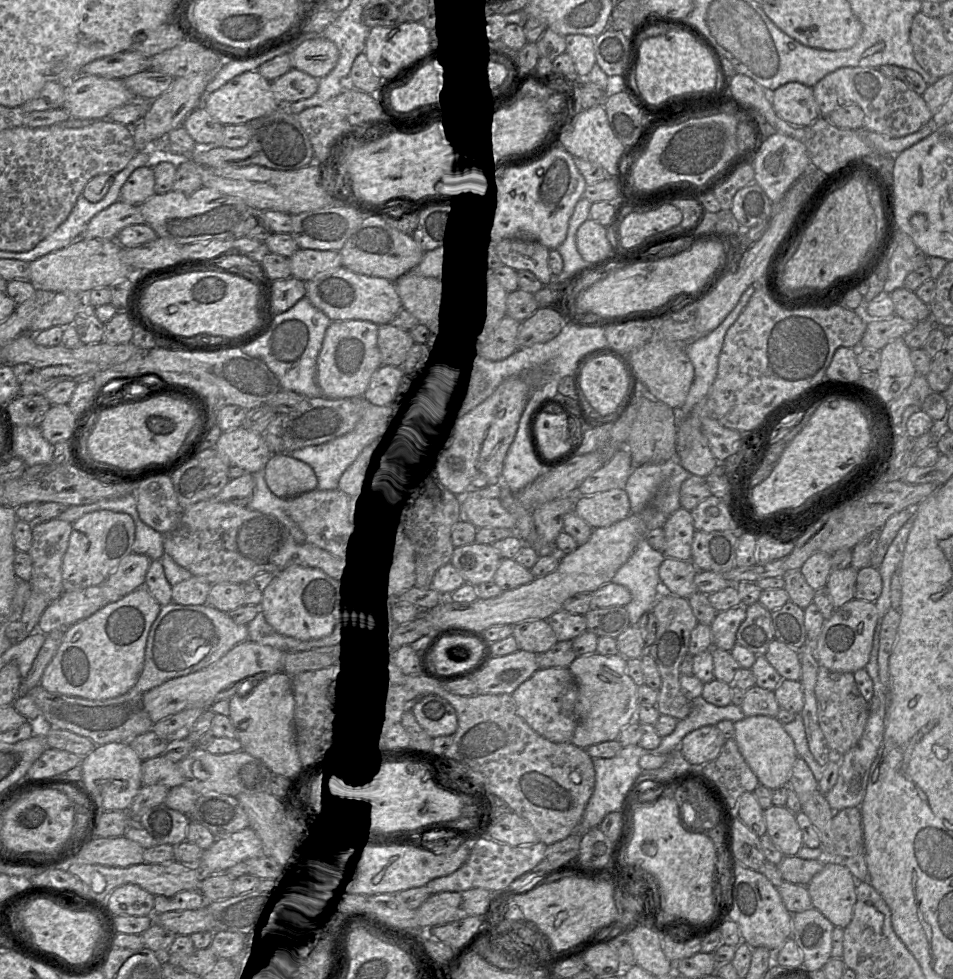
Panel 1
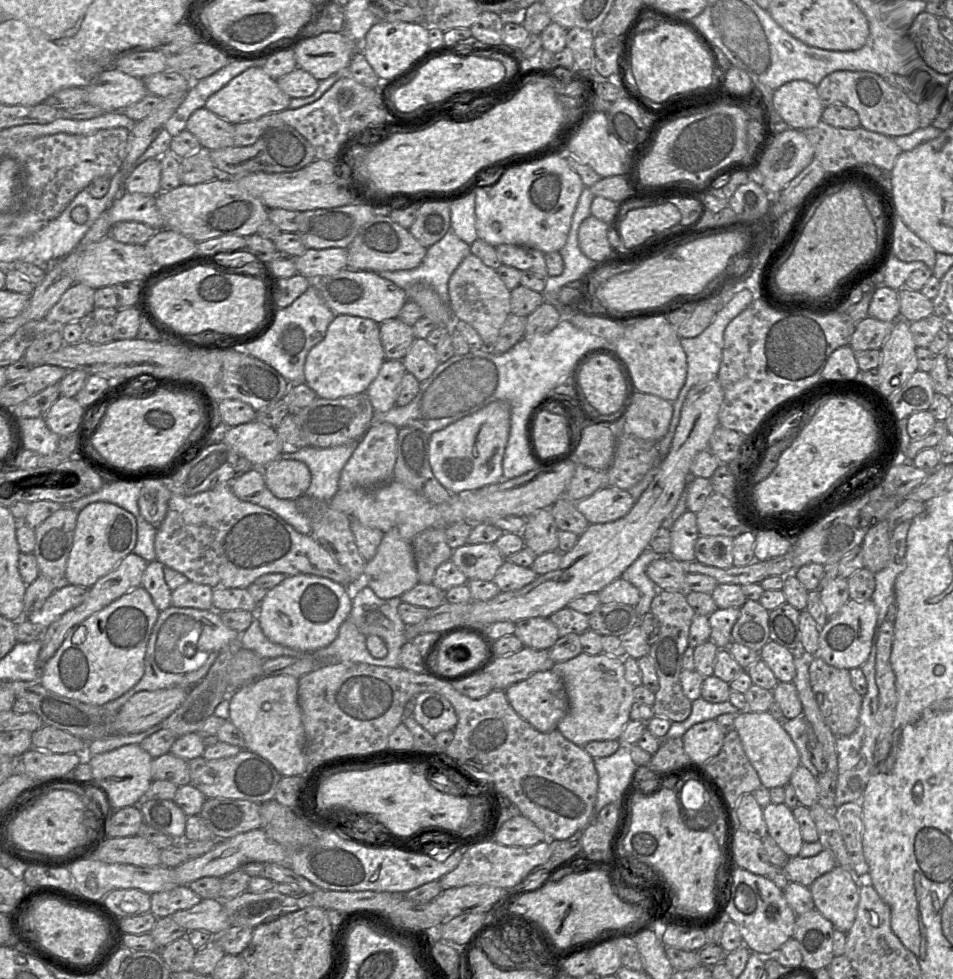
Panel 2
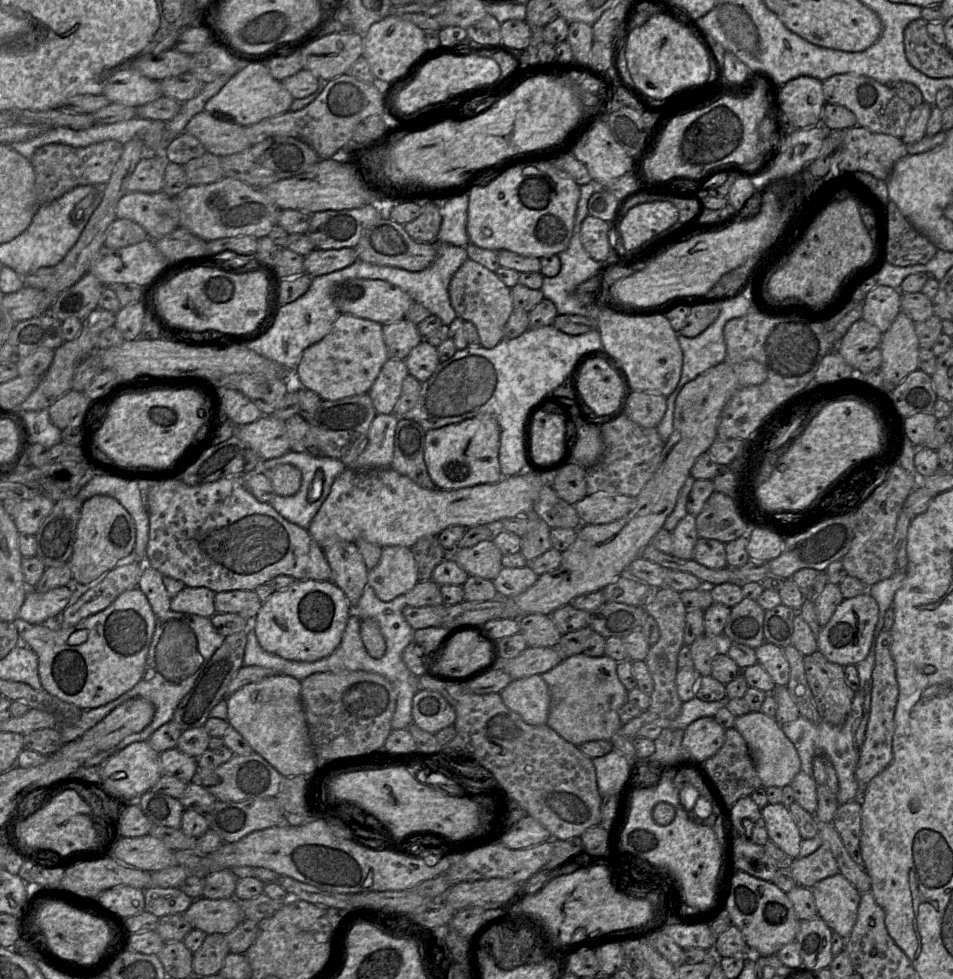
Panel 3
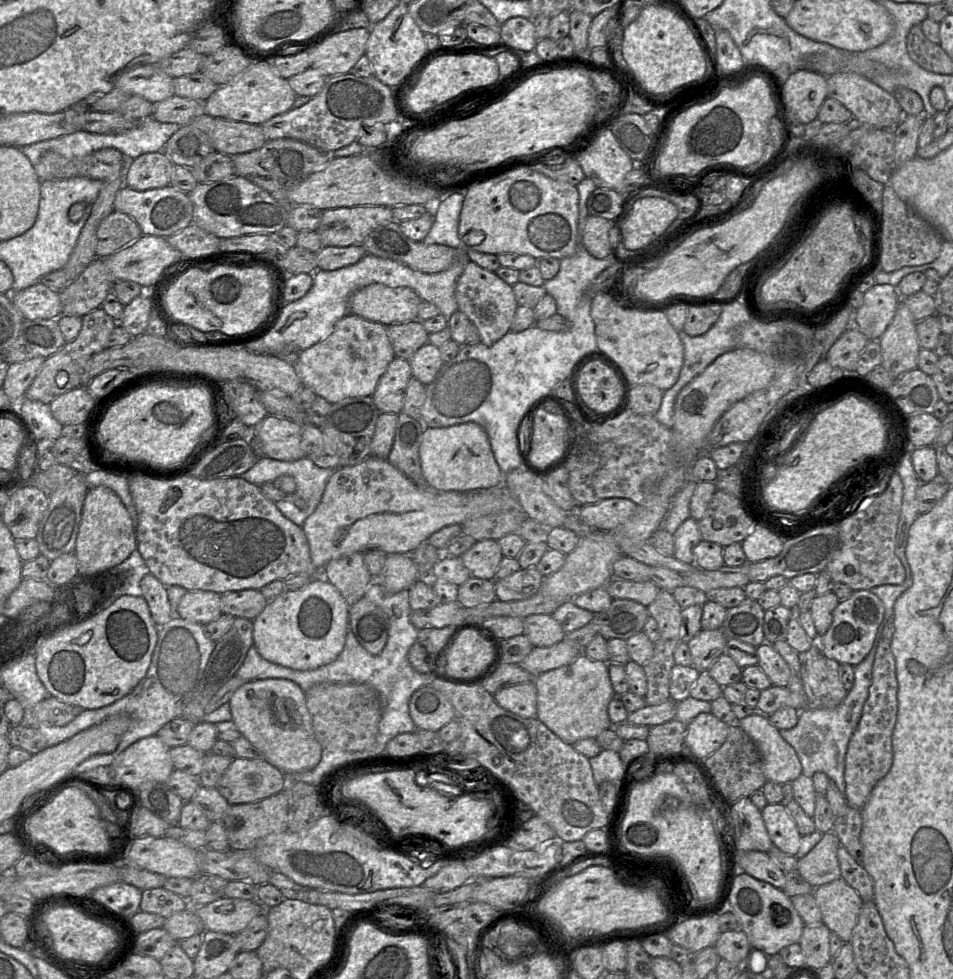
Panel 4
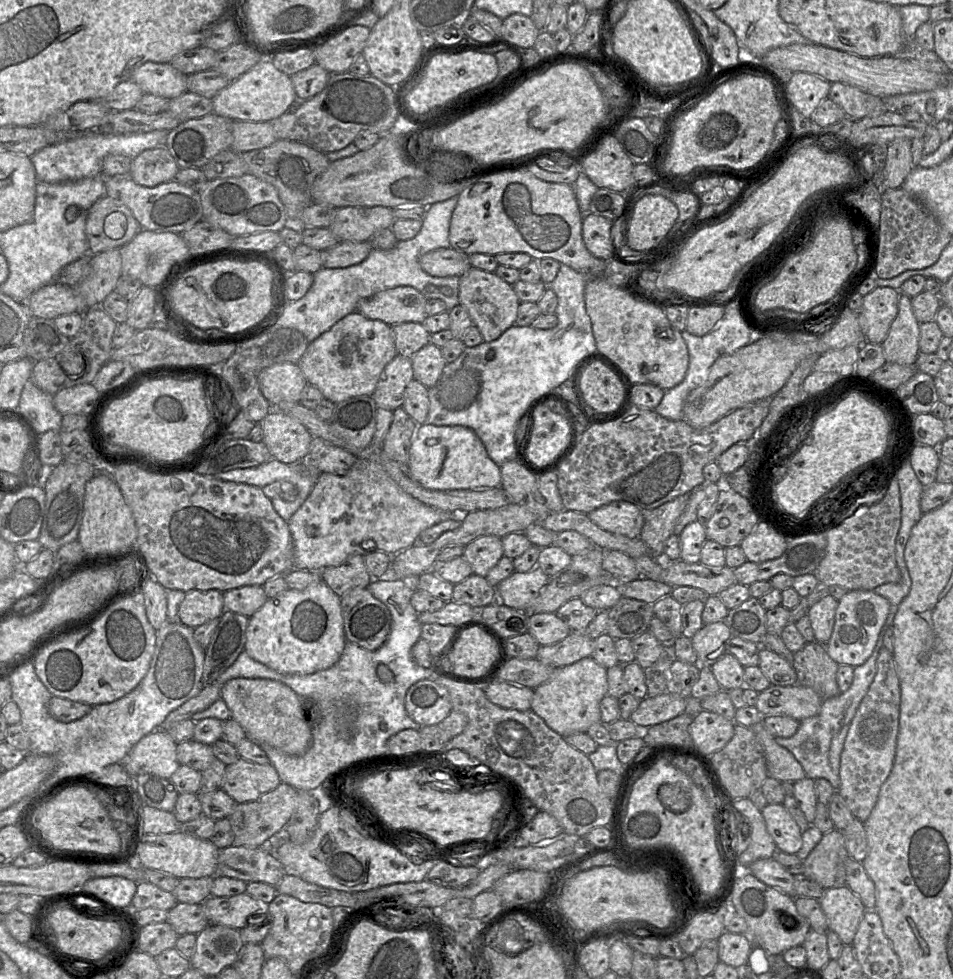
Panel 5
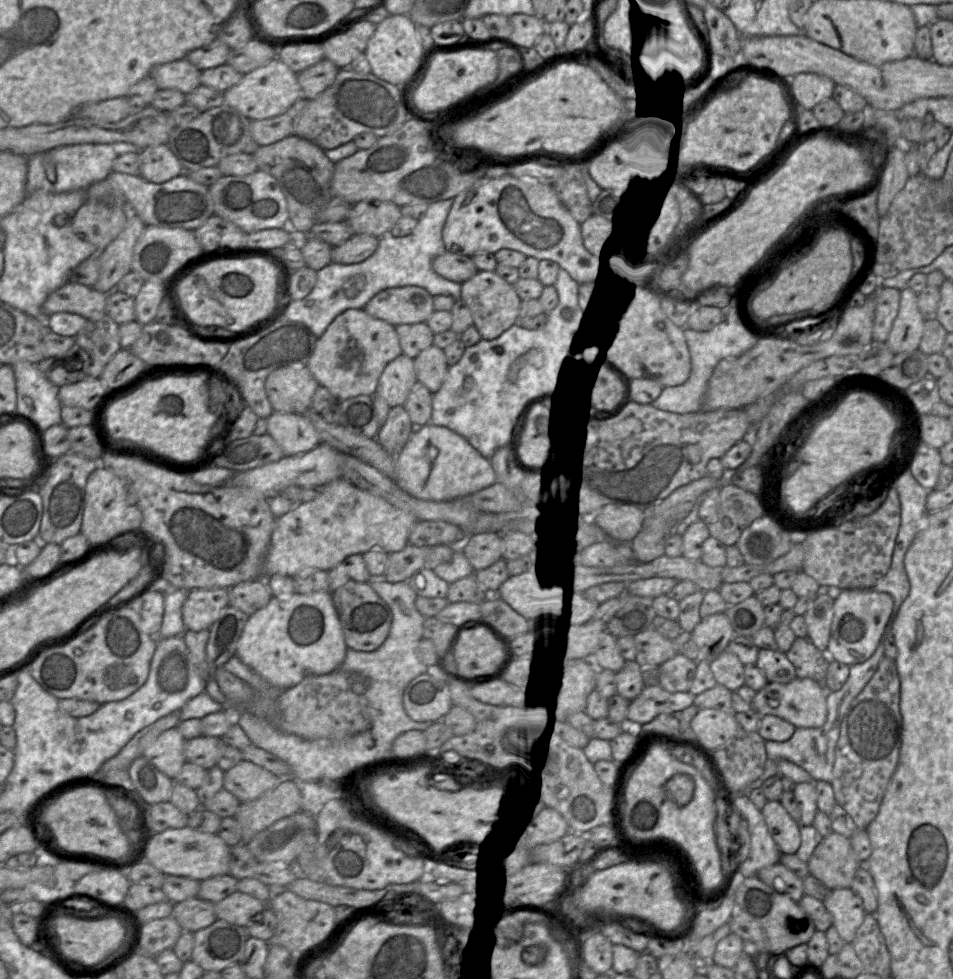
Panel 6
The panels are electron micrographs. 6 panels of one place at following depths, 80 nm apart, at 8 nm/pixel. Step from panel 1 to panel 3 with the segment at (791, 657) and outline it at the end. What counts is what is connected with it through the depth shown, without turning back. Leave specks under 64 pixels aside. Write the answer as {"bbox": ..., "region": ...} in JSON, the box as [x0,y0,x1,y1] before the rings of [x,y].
{"bbox":[755,641,790,687],"region":[[[765,641],[755,652],[757,662],[769,674],[775,685],[786,687],[790,677],[790,666],[783,648]]]}

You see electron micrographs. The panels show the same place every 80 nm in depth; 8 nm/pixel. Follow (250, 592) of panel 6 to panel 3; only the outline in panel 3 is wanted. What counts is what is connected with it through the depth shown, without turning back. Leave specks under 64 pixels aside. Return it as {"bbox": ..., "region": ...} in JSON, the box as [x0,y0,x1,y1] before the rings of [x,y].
{"bbox":[214,590,261,621],"region":[[[250,590],[223,591],[214,597],[216,613],[235,613],[248,621],[254,620],[261,605],[258,595]]]}

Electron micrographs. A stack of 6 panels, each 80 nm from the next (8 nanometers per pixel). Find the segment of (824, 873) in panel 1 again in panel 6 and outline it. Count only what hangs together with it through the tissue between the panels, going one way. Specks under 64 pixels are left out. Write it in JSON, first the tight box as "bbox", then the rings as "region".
{"bbox":[823,888,866,944],"region":[[[841,888],[831,890],[823,903],[840,937],[851,944],[866,916],[862,899],[851,888]]]}

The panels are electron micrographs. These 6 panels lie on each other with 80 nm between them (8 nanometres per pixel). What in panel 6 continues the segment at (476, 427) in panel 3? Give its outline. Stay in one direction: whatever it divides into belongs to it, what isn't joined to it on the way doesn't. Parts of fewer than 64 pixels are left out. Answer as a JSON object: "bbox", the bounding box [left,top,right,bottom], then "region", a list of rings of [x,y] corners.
{"bbox":[394,422,497,501],"region":[[[429,422],[415,426],[403,449],[394,455],[396,485],[420,500],[447,501],[469,496],[497,481],[490,459],[451,429]]]}

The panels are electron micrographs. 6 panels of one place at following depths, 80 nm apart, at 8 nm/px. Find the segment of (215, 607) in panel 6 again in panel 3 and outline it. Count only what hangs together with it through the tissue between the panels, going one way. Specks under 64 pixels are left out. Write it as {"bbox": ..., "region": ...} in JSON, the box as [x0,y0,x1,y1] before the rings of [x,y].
{"bbox":[170,586,215,618],"region":[[[185,586],[170,600],[170,610],[211,618],[215,613],[215,593],[206,587]]]}

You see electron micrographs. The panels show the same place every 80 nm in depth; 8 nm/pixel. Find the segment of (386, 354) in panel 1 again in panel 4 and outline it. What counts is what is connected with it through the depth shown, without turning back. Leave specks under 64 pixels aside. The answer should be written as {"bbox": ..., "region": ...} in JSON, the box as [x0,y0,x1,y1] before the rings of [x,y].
{"bbox":[387,320,429,360],"region":[[[420,320],[391,324],[387,326],[387,332],[395,356],[406,360],[428,343],[429,333]]]}

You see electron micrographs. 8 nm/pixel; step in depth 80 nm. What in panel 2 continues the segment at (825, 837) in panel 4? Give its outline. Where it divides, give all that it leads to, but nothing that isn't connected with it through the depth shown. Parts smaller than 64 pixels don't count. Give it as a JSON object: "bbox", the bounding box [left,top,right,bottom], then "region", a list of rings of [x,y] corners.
{"bbox":[783,849,836,888],"region":[[[823,849],[819,854],[808,858],[798,855],[790,857],[783,869],[789,882],[809,888],[817,878],[831,871],[836,865],[834,854],[828,849]]]}

